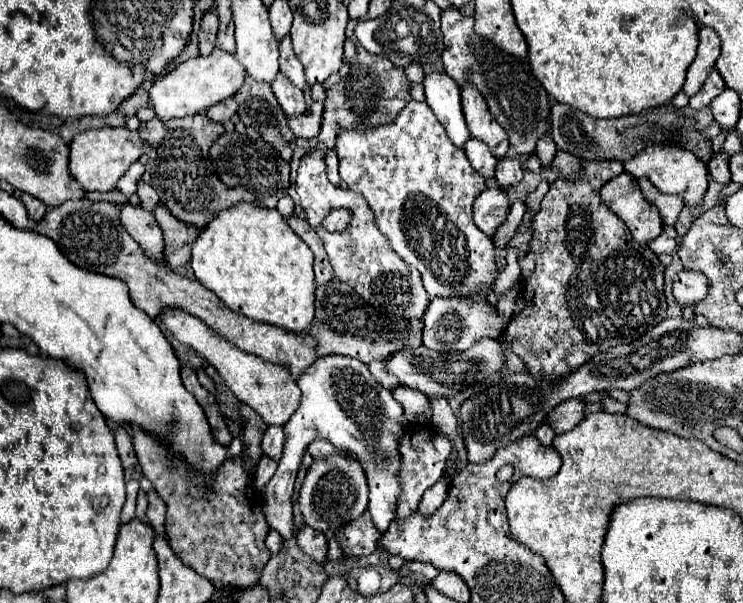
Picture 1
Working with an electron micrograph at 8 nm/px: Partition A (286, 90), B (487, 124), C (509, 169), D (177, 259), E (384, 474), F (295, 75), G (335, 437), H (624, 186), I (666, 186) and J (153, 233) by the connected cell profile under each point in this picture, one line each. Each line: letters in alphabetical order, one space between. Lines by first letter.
A
B
C
D
E G
F
H
I
J

